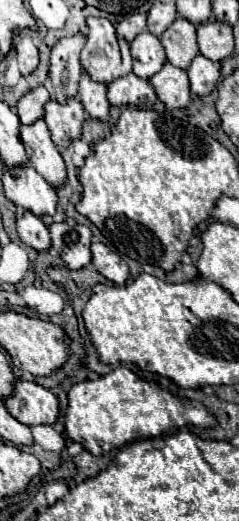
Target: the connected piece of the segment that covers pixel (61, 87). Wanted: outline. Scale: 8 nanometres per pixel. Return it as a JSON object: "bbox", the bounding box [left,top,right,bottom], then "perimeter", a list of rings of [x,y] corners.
{"bbox":[50,34,86,102],"perimeter":[[[74,34],[58,40],[52,46],[50,54],[50,78],[54,84],[54,98],[64,102],[70,96],[78,94],[78,80],[82,76],[80,50],[86,44],[84,34]]]}

